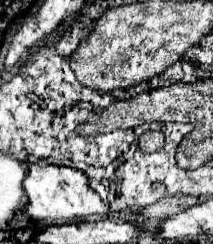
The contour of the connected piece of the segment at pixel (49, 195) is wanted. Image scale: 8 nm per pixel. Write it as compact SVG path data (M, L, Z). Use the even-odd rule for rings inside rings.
M27 162L29 174L25 178L25 192L27 192L27 212L33 219L53 224L66 223L94 214L103 214L109 210L106 203L99 198L99 194L89 186L89 176L83 170L71 166L55 166L55 164L41 164L41 162Z

